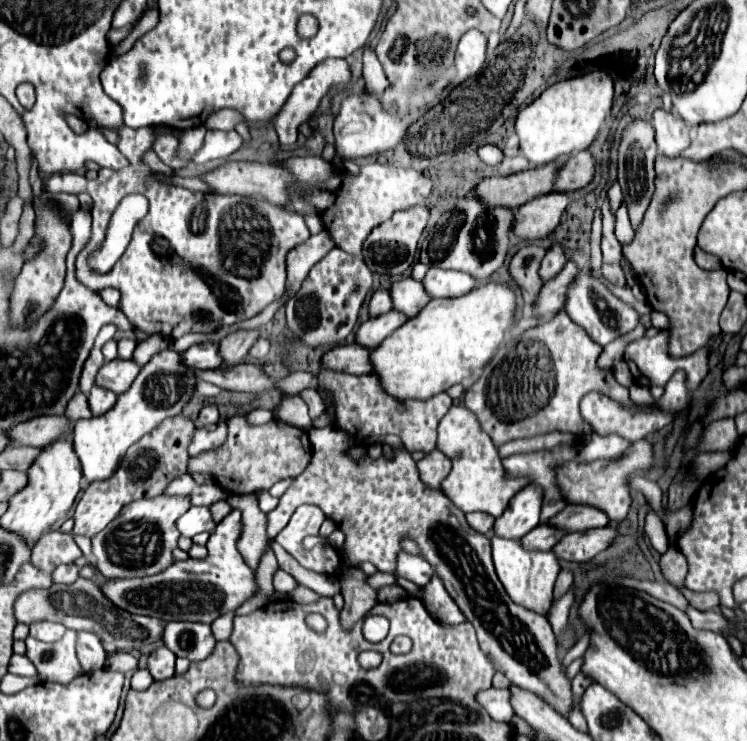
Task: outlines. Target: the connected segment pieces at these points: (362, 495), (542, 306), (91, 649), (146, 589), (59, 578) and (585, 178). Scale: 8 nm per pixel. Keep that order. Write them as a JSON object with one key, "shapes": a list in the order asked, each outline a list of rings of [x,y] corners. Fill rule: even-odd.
{"shapes":[[[[334,424],[312,428],[308,434],[312,442],[312,464],[308,464],[292,488],[280,498],[280,504],[268,514],[268,538],[274,540],[280,534],[298,506],[314,504],[346,534],[342,550],[350,566],[372,562],[380,572],[396,574],[396,558],[402,552],[402,540],[414,540],[420,548],[420,556],[432,564],[452,600],[460,604],[466,620],[476,628],[480,648],[496,660],[498,670],[504,672],[514,686],[538,694],[554,710],[566,714],[574,698],[548,618],[508,598],[494,572],[490,540],[456,516],[452,502],[440,488],[430,488],[420,480],[412,454],[394,448],[392,460],[384,454],[378,458],[366,454],[354,460],[350,450],[356,442],[344,436]]],[[[568,262],[564,270],[560,270],[552,280],[544,282],[544,288],[540,290],[540,300],[536,302],[534,314],[558,314],[566,308],[568,300],[568,286],[578,278],[580,268],[574,262]]],[[[78,632],[76,652],[84,672],[94,672],[96,668],[104,666],[106,652],[102,650],[102,644],[100,644],[96,634],[92,634],[92,632]]],[[[232,510],[210,534],[210,552],[206,558],[188,558],[184,562],[174,562],[166,570],[144,576],[144,578],[116,578],[100,580],[102,594],[116,606],[132,614],[146,614],[170,620],[206,622],[212,624],[224,612],[236,610],[244,600],[256,592],[254,572],[244,564],[236,550],[236,540],[240,536],[240,510]]],[[[64,564],[64,566],[58,566],[54,572],[52,572],[52,578],[54,582],[58,584],[72,584],[80,574],[80,568],[76,564]]],[[[584,150],[576,152],[574,156],[568,158],[568,164],[560,168],[560,180],[556,182],[558,192],[574,192],[580,188],[586,188],[592,184],[596,172],[596,158]]]]}

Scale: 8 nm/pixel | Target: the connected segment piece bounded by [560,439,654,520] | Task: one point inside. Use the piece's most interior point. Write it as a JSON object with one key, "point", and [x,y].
{"point":[606,485]}

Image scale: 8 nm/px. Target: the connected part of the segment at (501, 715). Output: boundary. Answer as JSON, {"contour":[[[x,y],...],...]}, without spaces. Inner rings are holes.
{"contour":[[[488,688],[484,692],[478,692],[478,700],[494,720],[504,720],[504,722],[512,720],[514,708],[510,704],[510,690]]]}

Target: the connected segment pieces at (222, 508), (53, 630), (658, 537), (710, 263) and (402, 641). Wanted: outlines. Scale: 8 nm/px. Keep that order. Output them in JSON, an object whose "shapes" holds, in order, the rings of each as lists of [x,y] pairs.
{"shapes":[[[[220,500],[220,502],[216,502],[216,504],[210,506],[210,512],[212,512],[212,516],[214,516],[216,522],[220,522],[230,510],[232,510],[232,508],[230,508],[230,504],[228,504],[226,500]]],[[[38,622],[38,624],[30,626],[30,634],[42,642],[56,642],[64,636],[64,632],[66,632],[66,628],[56,622]]],[[[648,512],[644,530],[646,530],[646,534],[648,534],[652,546],[654,546],[660,554],[664,554],[664,552],[668,550],[668,536],[666,536],[664,524],[660,522],[660,518],[658,518],[654,512]]],[[[698,247],[694,250],[694,259],[702,269],[708,271],[716,270],[722,267],[720,261],[716,257],[704,252]]],[[[398,636],[398,638],[392,642],[390,652],[392,652],[392,654],[406,654],[410,648],[412,648],[412,642],[410,642],[406,636]]]]}

